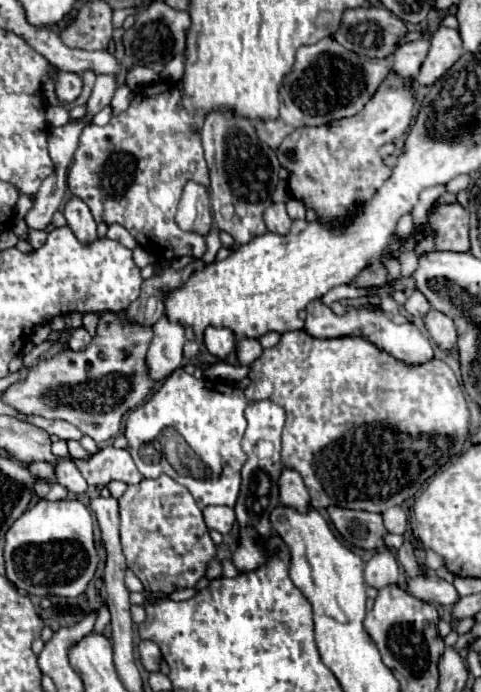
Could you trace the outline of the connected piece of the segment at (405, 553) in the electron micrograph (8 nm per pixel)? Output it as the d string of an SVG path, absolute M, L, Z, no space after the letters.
M405 542L399 550L397 550L397 558L399 558L399 564L403 566L403 570L407 572L407 576L421 576L427 572L425 566L421 566L413 554L413 544L411 542Z

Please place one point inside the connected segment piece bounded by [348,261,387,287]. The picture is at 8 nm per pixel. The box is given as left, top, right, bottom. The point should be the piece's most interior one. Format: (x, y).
(376, 274)

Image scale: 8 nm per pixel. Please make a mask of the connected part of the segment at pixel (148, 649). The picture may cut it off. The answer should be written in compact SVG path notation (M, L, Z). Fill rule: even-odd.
M143 640L139 644L139 656L141 656L141 664L149 670L149 672L157 672L159 666L161 666L161 650L155 642L149 642L149 640Z

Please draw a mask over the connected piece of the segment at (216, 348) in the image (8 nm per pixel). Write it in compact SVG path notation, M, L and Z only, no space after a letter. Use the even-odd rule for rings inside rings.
M207 328L205 346L215 358L229 360L229 356L235 352L235 336L227 328Z

